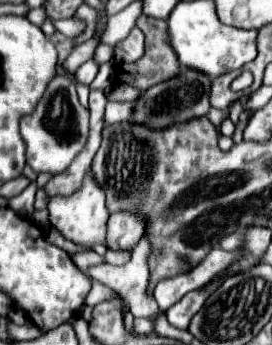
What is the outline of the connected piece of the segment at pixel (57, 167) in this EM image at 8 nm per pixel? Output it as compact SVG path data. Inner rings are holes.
M56 76L54 82L50 82L46 94L38 102L34 114L28 114L20 122L20 134L26 142L26 158L30 168L40 174L46 172L50 176L64 174L72 160L84 150L88 142L88 130L90 130L90 112L80 104L74 84L64 78Z

